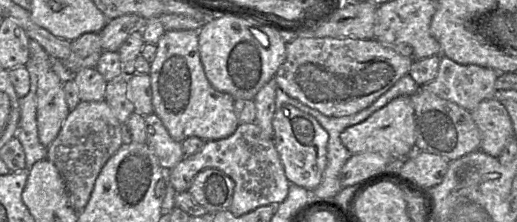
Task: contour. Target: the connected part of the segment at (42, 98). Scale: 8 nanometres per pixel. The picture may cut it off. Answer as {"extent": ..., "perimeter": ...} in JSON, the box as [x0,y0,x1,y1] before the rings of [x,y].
{"extent":[29,40,68,147],"perimeter":[[[29,40],[29,58],[36,65],[36,119],[38,137],[48,147],[57,137],[68,116],[63,83],[52,69],[52,59],[34,40]]]}

